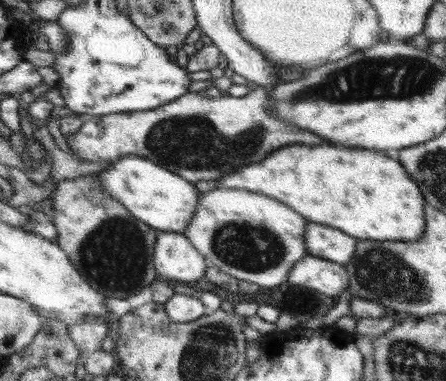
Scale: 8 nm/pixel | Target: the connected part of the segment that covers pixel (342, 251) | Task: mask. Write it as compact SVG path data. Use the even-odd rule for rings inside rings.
M308 221L305 247L310 256L345 265L353 258L357 239L337 228Z

